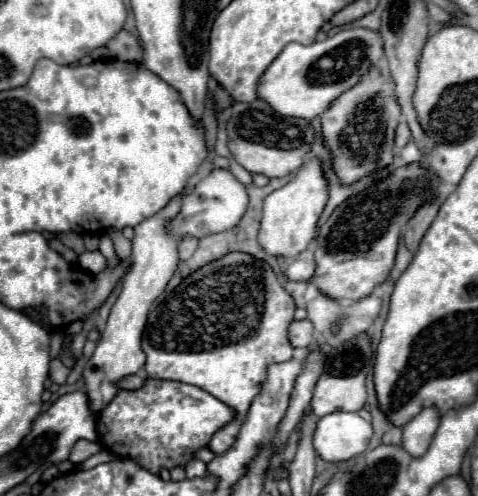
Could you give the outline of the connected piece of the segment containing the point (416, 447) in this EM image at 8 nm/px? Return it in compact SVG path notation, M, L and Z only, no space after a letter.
M434 406L422 408L406 426L404 426L404 436L402 436L402 446L412 454L412 456L422 456L440 424L440 410Z

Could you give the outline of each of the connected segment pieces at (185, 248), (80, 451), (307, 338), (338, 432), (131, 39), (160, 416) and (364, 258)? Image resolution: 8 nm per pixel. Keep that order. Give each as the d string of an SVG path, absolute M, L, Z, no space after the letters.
M184 238L178 244L178 256L180 256L180 260L188 260L194 254L196 246L198 246L198 240L196 238Z
M78 440L72 448L72 454L70 454L70 462L72 464L80 464L84 462L86 458L90 458L92 454L100 452L102 450L102 444L100 442L90 442L90 440Z
M310 320L292 322L288 326L288 340L294 348L306 348L312 342L312 332L314 332L314 326Z
M332 412L318 420L314 448L328 462L350 460L368 448L372 434L372 424L362 416L354 412Z
M120 30L106 44L106 48L110 50L110 56L116 60L124 60L124 62L140 62L142 60L142 46L138 44L136 36L132 36L126 30Z
M148 378L140 390L120 390L100 412L98 434L104 448L120 458L130 458L140 466L158 472L162 466L186 466L190 454L208 444L214 432L236 420L234 408L208 392L182 384Z
M414 162L392 170L384 180L378 180L372 186L374 188L366 188L346 200L354 204L340 204L318 232L318 236L332 238L330 244L322 244L314 252L316 272L312 282L330 298L360 300L388 280L404 224L418 212L418 208L438 198L440 176L436 176L426 164Z

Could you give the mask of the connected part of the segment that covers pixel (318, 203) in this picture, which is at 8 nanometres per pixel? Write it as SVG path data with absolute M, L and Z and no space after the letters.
M312 156L298 174L280 190L264 200L264 216L260 222L260 246L272 256L298 256L316 236L318 218L328 200L328 180L322 172L322 160Z

